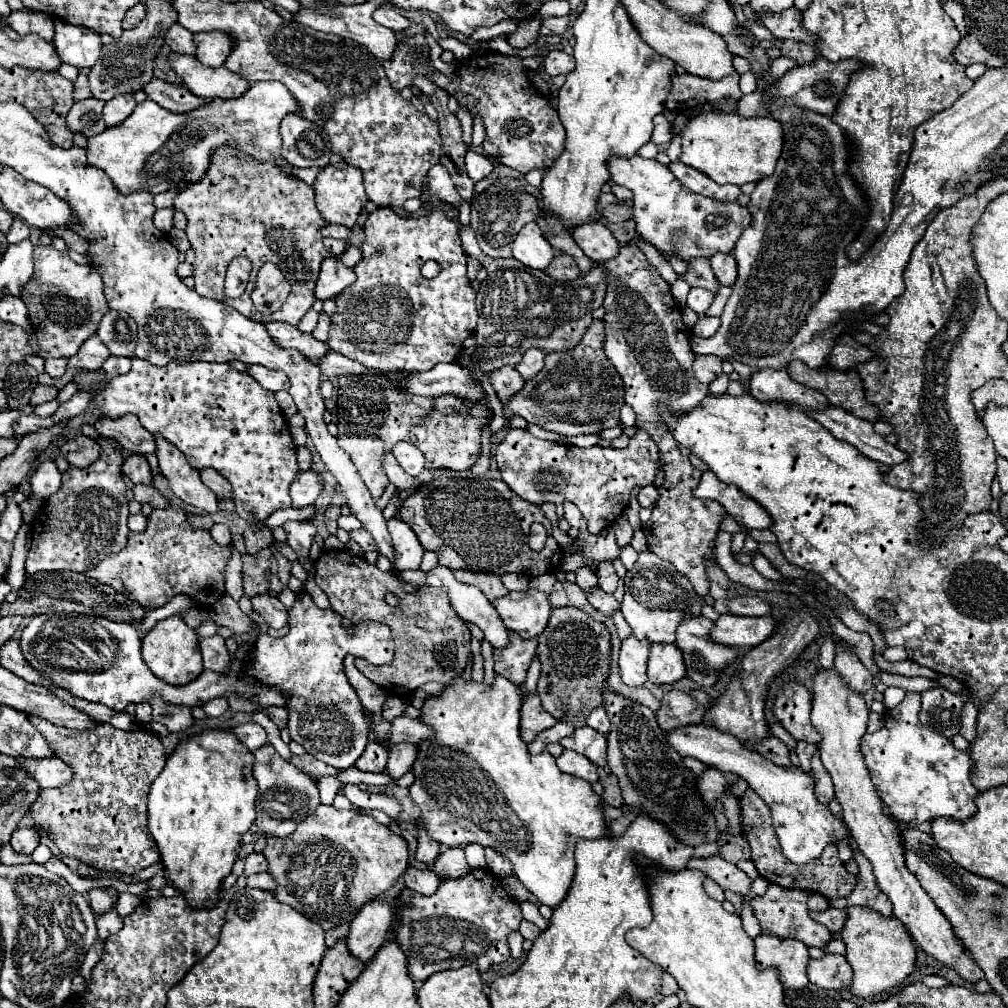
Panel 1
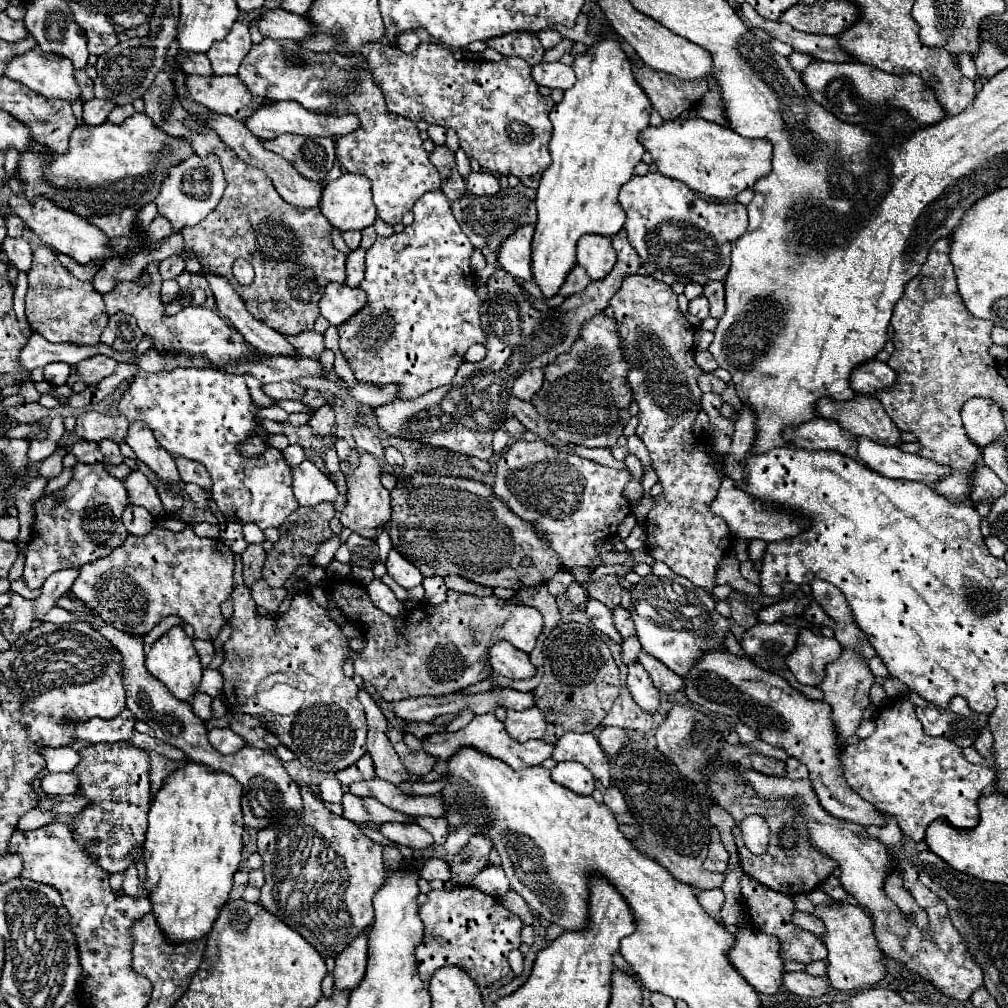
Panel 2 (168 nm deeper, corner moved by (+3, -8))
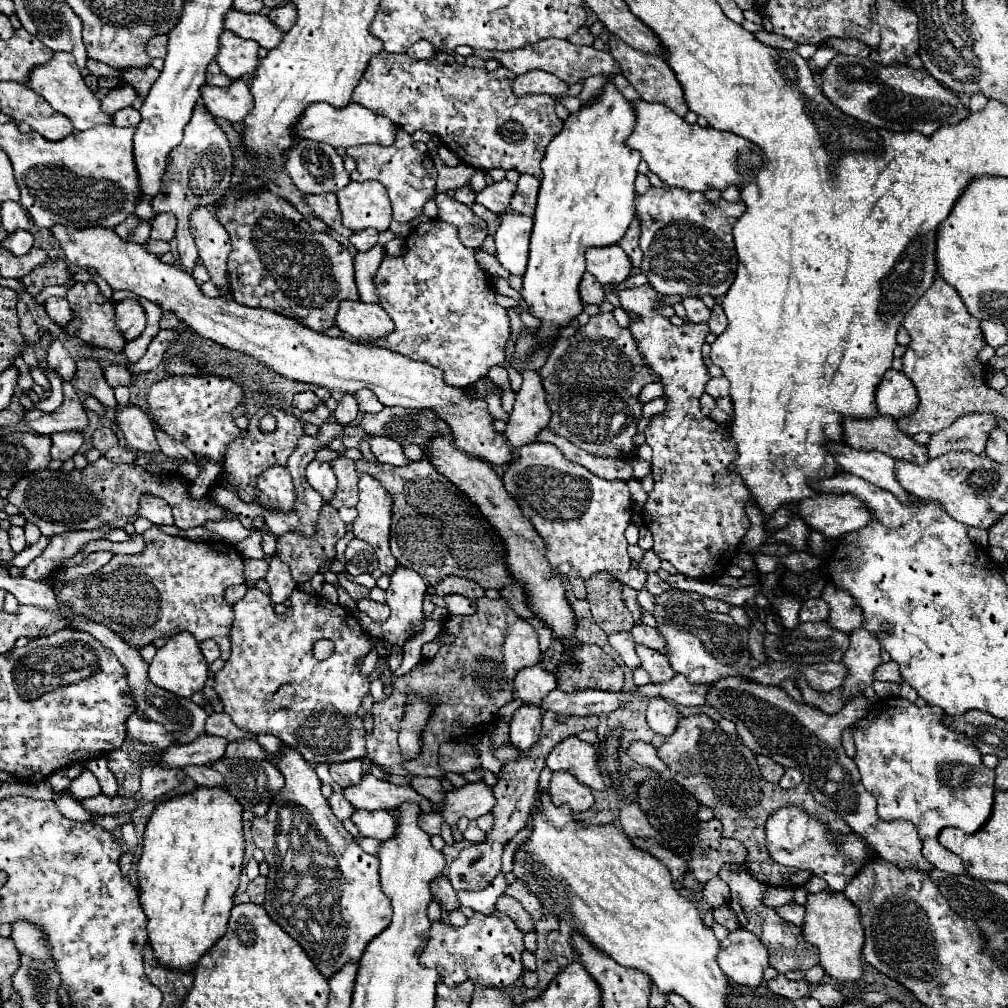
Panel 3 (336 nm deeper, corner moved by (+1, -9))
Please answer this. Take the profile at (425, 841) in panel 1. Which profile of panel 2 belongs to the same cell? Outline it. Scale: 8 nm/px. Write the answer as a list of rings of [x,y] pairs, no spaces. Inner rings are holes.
[[[432,858],[432,860],[424,862],[420,874],[422,874],[422,878],[428,880],[428,882],[432,882],[432,880],[444,880],[444,882],[450,880],[448,864],[446,864],[444,860],[434,860],[434,858]]]

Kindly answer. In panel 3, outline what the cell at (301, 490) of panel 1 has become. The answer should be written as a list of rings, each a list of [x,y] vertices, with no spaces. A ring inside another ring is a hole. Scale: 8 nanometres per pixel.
[[[320,461],[308,463],[306,481],[314,491],[318,491],[324,497],[324,501],[330,501],[332,495],[336,493],[336,483],[338,481],[336,481],[328,463],[320,463]]]

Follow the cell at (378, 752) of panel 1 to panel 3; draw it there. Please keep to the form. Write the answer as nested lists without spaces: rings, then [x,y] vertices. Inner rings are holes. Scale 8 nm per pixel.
[[[354,759],[354,761],[350,761],[350,763],[330,765],[330,775],[332,775],[332,779],[334,779],[340,787],[356,785],[356,783],[360,783],[360,779],[364,777],[362,759]]]

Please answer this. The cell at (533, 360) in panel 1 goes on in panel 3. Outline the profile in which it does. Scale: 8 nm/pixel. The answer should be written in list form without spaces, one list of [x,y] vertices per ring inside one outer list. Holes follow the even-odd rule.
[[[522,371],[524,383],[516,393],[514,411],[506,427],[506,437],[514,447],[536,441],[538,431],[548,427],[550,409],[546,405],[546,391],[536,371]]]

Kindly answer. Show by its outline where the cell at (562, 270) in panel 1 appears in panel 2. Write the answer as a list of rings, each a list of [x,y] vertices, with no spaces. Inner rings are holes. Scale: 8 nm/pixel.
[[[576,266],[576,268],[568,274],[568,278],[566,278],[564,286],[560,288],[560,294],[562,294],[562,296],[578,294],[578,292],[586,290],[586,286],[588,286],[590,282],[592,282],[592,280],[590,280],[590,276],[586,274],[586,270],[584,270],[582,266]]]

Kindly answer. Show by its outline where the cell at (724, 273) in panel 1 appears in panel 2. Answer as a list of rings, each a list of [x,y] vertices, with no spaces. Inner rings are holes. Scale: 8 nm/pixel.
[[[708,282],[704,286],[704,296],[710,302],[710,316],[720,320],[724,314],[724,282]]]

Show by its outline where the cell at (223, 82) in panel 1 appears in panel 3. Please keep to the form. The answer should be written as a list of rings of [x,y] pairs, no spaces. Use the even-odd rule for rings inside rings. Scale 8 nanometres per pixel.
[[[244,79],[232,81],[228,87],[212,87],[204,85],[200,89],[204,107],[214,115],[222,117],[230,123],[242,121],[254,107],[254,99],[250,87]]]

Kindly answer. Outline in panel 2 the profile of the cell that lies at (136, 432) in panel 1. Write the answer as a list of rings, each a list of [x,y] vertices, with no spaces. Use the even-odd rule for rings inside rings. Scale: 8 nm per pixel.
[[[86,412],[76,418],[76,434],[84,440],[100,442],[104,438],[122,442],[128,430],[124,416],[104,416],[100,412]]]

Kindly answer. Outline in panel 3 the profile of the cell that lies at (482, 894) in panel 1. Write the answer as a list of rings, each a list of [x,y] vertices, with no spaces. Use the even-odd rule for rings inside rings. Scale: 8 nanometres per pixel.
[[[474,911],[474,915],[462,927],[448,925],[444,921],[432,921],[426,949],[420,955],[420,965],[436,969],[442,983],[448,987],[456,987],[462,981],[472,979],[482,987],[504,989],[516,983],[522,975],[522,937],[524,933],[516,927],[516,923],[500,911],[490,915]]]

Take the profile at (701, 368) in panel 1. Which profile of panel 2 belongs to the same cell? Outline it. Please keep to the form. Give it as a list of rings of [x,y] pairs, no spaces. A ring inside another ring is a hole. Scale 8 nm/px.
[[[704,372],[700,378],[698,378],[698,384],[700,384],[700,390],[702,392],[716,392],[716,394],[720,394],[722,390],[726,390],[726,382],[722,382],[720,378],[716,378],[714,374],[710,374],[710,372]]]

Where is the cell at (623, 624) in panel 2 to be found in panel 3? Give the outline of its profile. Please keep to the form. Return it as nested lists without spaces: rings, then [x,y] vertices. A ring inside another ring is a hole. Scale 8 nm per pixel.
[[[640,623],[640,625],[634,625],[630,633],[632,633],[636,643],[642,643],[642,645],[646,645],[650,649],[656,649],[656,651],[664,651],[664,639],[652,627]]]

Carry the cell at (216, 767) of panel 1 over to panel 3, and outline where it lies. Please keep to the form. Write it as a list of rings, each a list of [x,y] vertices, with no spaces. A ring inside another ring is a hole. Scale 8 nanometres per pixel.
[[[196,787],[192,793],[158,803],[148,819],[142,857],[138,861],[140,905],[148,917],[148,941],[154,947],[156,959],[170,969],[190,971],[226,933],[245,861],[242,812],[243,807],[224,787]]]

